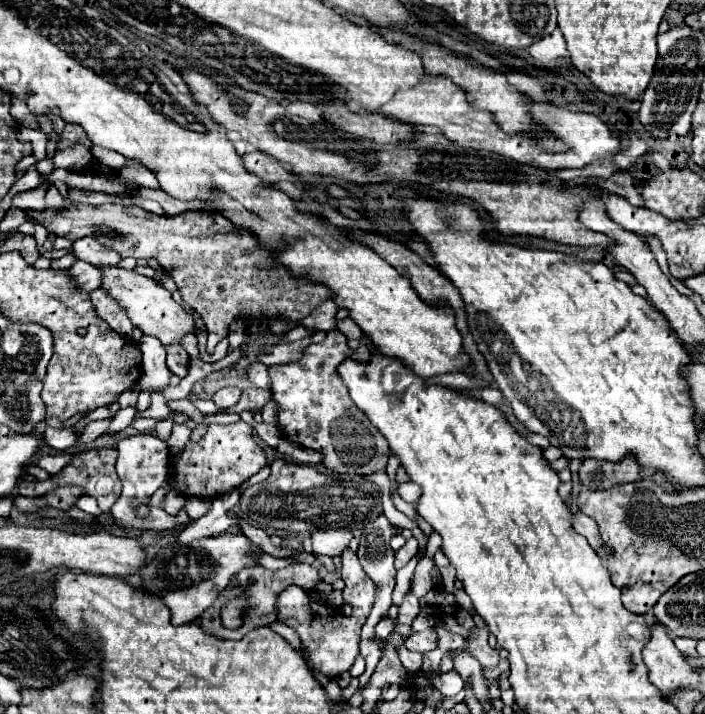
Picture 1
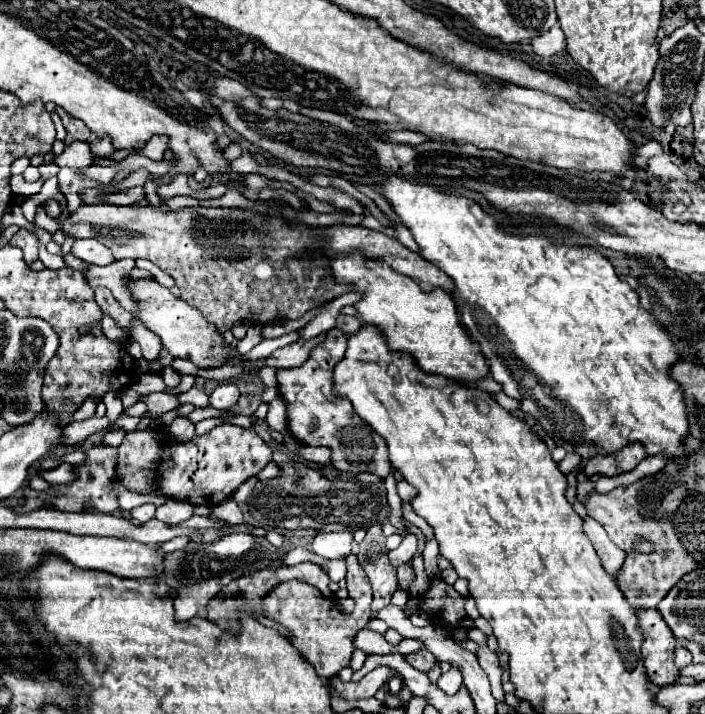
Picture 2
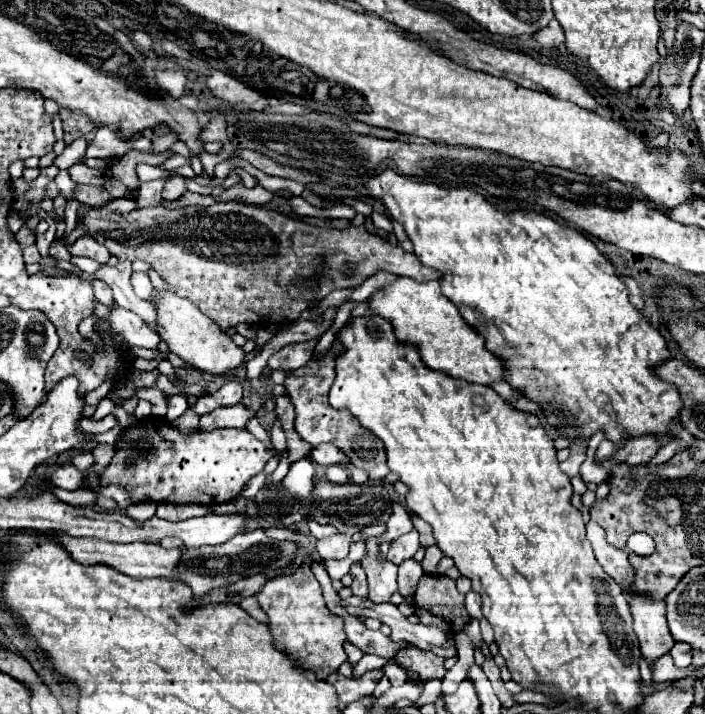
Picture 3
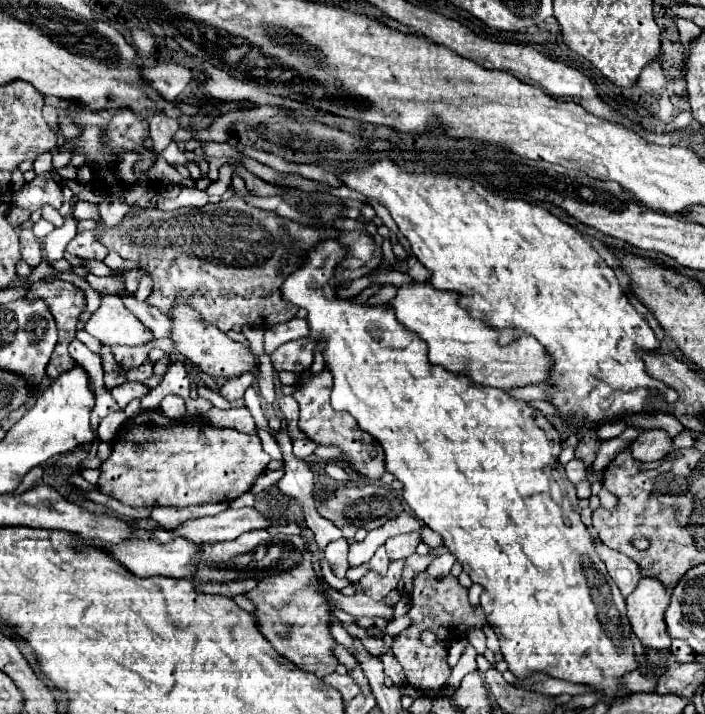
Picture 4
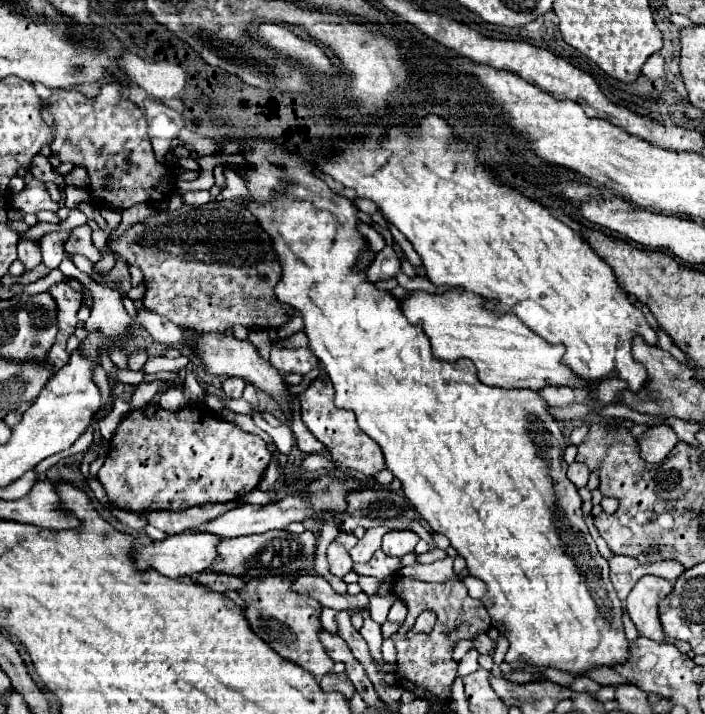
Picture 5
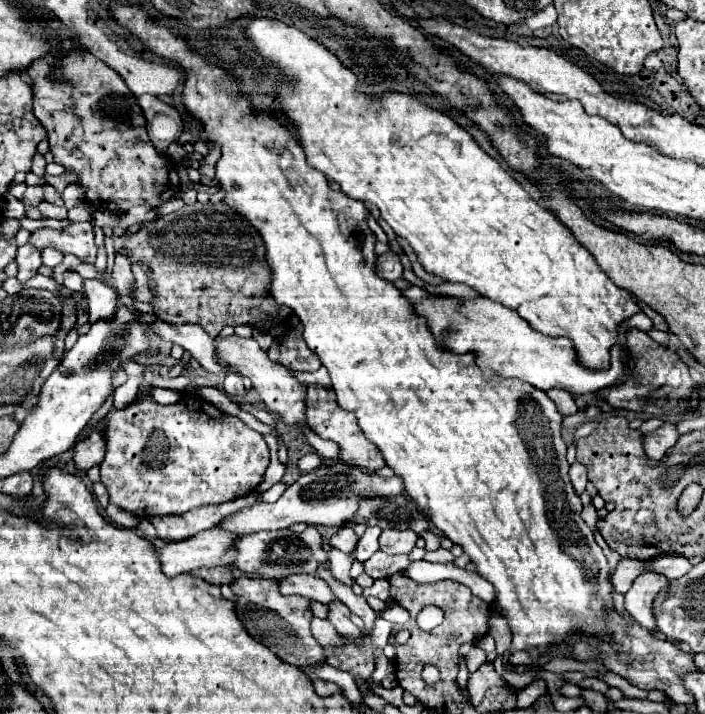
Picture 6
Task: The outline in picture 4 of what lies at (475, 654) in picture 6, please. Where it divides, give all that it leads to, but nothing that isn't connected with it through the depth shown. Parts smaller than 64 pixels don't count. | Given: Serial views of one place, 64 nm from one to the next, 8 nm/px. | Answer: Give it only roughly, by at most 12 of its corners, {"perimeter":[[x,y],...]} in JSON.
{"perimeter":[[468,646],[460,662],[452,668],[448,686],[476,670],[476,650]]}

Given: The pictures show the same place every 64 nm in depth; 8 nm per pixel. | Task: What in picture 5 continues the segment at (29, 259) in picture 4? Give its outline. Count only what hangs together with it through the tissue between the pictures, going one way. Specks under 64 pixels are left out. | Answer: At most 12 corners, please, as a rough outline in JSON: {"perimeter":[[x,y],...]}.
{"perimeter":[[36,240],[18,242],[18,260],[26,272],[42,262]]}

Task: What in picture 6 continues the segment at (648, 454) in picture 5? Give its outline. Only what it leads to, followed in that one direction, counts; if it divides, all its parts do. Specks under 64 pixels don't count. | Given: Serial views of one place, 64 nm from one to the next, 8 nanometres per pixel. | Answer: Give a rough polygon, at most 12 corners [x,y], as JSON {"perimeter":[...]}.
{"perimeter":[[670,422],[644,438],[644,450],[660,460],[680,434]]}

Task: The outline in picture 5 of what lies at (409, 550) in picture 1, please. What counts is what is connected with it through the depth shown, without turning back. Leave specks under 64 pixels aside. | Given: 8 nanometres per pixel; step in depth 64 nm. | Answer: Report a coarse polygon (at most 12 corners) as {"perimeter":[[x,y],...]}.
{"perimeter":[[390,530],[382,538],[388,556],[404,556],[414,550],[418,534]]}

